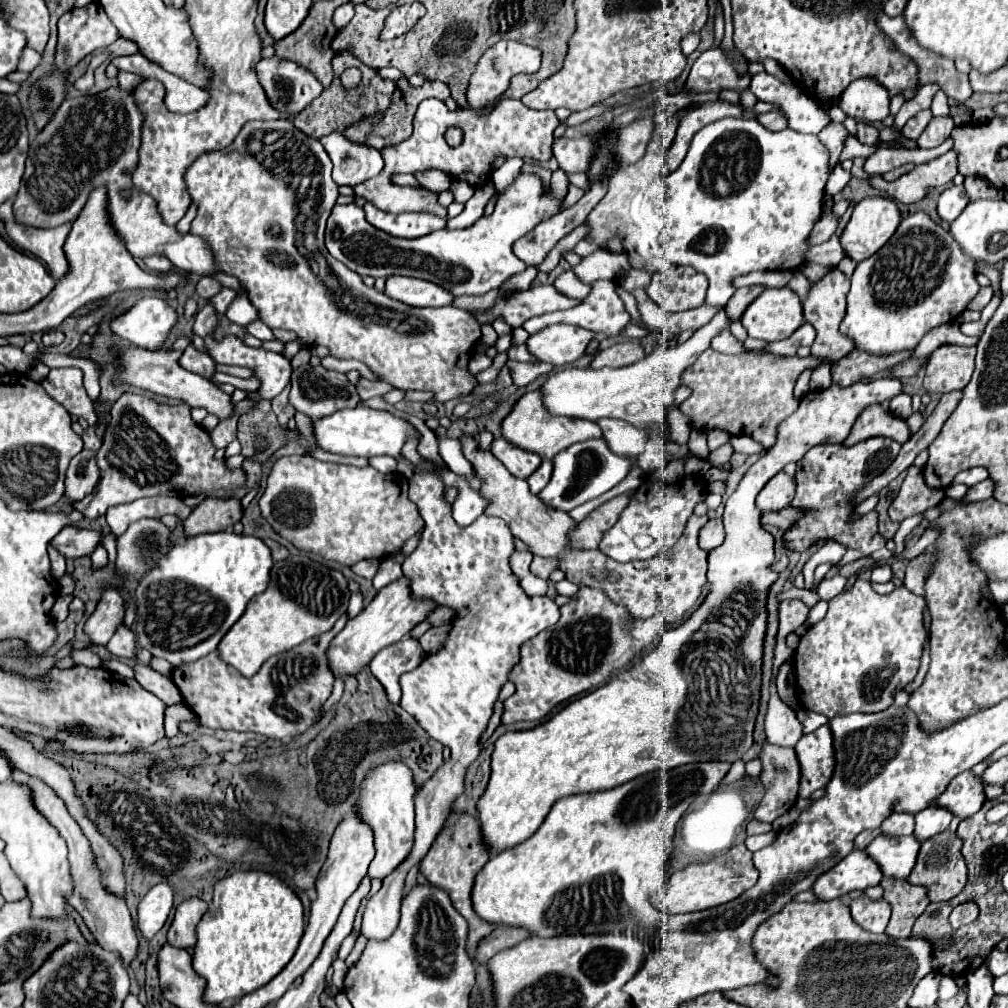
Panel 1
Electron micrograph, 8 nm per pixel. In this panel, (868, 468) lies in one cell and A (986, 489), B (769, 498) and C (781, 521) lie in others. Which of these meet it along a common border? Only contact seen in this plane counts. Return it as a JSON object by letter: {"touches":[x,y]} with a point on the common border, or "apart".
{"A":"apart","B":{"touches":[794,493]},"C":{"touches":[794,523]}}

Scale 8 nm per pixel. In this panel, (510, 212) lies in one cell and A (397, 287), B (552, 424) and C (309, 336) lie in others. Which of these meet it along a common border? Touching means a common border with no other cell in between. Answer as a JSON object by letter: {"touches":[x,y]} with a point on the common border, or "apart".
{"A":{"touches":[424,279]},"B":"apart","C":{"touches":[332,254]}}

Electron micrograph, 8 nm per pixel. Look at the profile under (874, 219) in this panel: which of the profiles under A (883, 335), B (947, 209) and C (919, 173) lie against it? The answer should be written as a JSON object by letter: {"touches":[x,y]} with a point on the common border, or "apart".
{"A":{"touches":[883,244]},"B":"apart","C":{"touches":[890,197]}}

